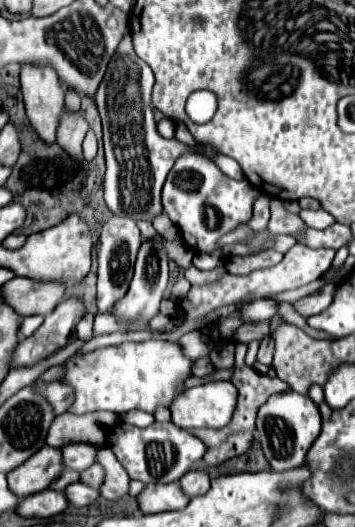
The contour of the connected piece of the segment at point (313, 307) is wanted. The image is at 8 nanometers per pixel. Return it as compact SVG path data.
M328 283L328 285L324 285L318 293L308 295L308 297L296 301L294 307L296 307L296 311L298 311L302 317L308 319L310 315L318 315L318 313L322 313L324 309L328 309L328 305L332 305L332 301L334 301L334 293L336 293L336 285L334 285L334 283Z

